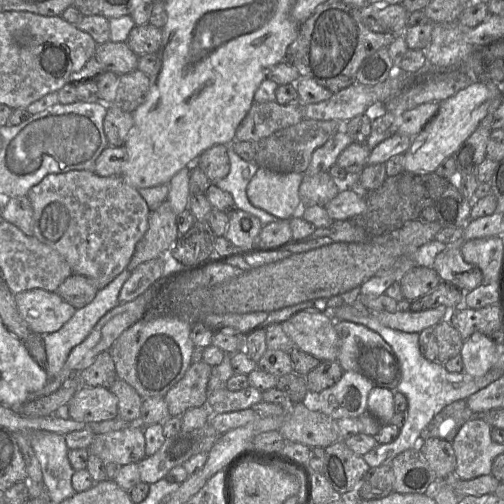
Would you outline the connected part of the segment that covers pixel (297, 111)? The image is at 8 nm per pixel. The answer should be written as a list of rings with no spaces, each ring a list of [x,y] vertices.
[[[276,101],[253,102],[247,115],[237,127],[235,140],[259,142],[303,119],[302,106],[297,102],[287,105],[281,105]]]

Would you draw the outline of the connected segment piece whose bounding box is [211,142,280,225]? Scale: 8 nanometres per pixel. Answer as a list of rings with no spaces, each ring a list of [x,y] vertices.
[[[234,142],[225,144],[230,161],[230,170],[226,177],[216,182],[211,182],[217,185],[224,191],[229,192],[234,199],[235,208],[246,211],[257,217],[263,225],[279,221],[280,219],[261,210],[249,201],[246,188],[258,169],[255,162],[248,162],[242,159],[234,150]]]

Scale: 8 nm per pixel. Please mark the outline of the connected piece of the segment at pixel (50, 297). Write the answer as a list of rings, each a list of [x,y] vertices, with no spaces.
[[[32,289],[14,296],[18,312],[31,332],[45,335],[58,331],[76,309],[57,293]]]

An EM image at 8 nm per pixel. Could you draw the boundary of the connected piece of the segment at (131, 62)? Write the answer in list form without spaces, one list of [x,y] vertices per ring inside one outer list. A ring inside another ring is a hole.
[[[107,41],[99,44],[94,56],[106,71],[118,76],[133,72],[138,67],[138,55],[136,55],[125,42]]]

